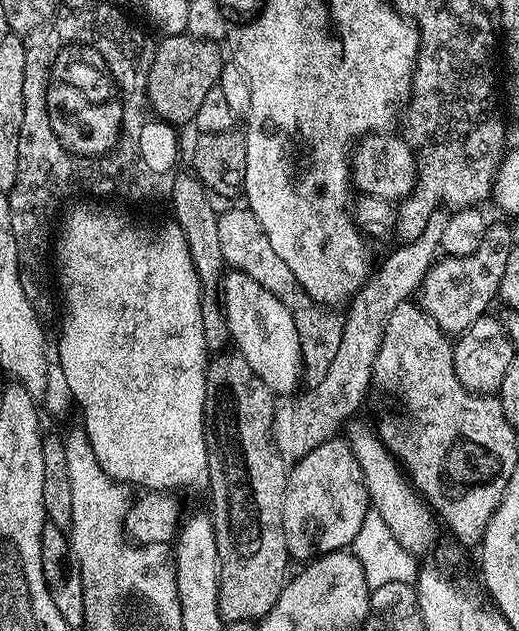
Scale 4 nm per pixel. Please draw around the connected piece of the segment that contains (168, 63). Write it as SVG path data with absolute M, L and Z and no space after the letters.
M186 32L168 34L162 41L153 50L153 64L149 68L147 81L147 101L156 118L172 124L190 123L197 108L201 108L205 101L205 96L218 87L225 65L224 51L223 54L219 51L218 41L195 38Z

